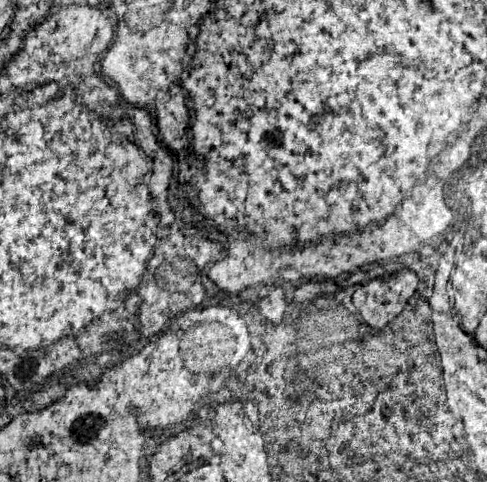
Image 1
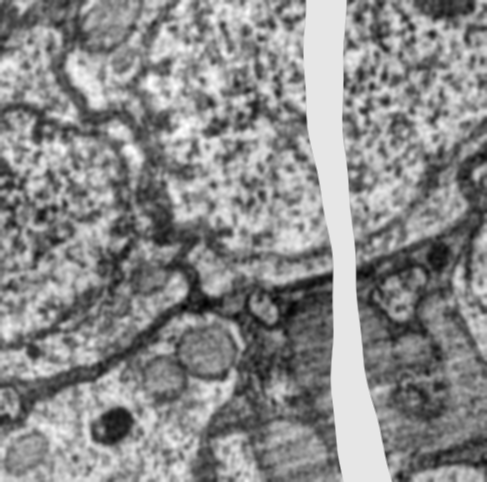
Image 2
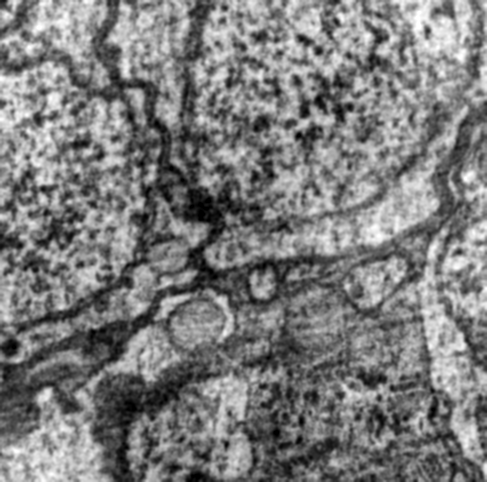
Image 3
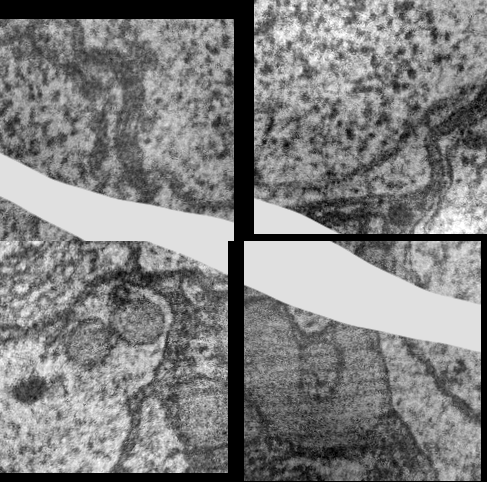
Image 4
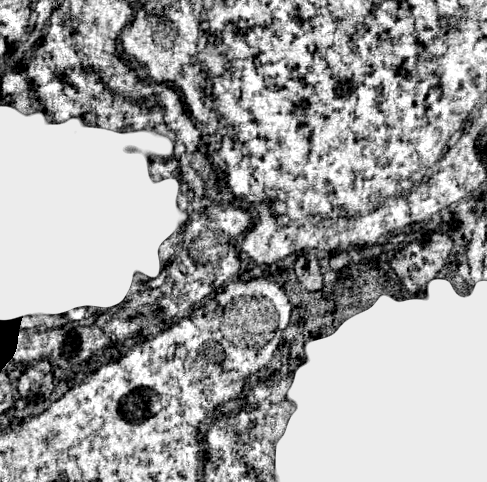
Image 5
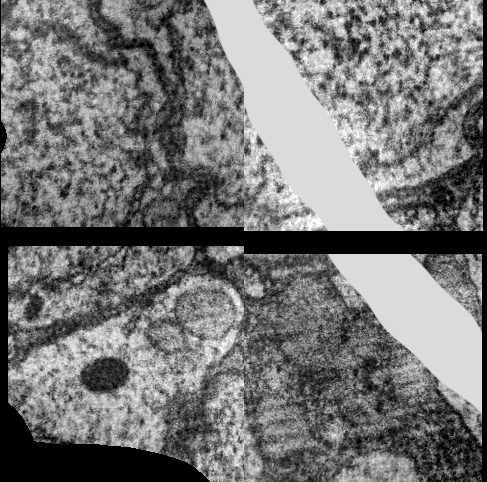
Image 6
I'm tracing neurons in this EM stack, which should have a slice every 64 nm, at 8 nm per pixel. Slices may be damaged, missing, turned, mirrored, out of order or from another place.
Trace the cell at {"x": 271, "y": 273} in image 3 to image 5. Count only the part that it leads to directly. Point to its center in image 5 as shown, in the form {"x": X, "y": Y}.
{"x": 308, "y": 269}

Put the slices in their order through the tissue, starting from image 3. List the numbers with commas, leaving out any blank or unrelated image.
3, 1, 5, 6, 2, 4

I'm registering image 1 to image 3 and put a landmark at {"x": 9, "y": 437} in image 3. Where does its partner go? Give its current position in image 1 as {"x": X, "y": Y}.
{"x": 26, "y": 459}

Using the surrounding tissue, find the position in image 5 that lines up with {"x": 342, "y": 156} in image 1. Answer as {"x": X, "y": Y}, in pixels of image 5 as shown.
{"x": 374, "y": 119}

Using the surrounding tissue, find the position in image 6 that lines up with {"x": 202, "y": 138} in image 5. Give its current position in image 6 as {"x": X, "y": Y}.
{"x": 173, "y": 101}

